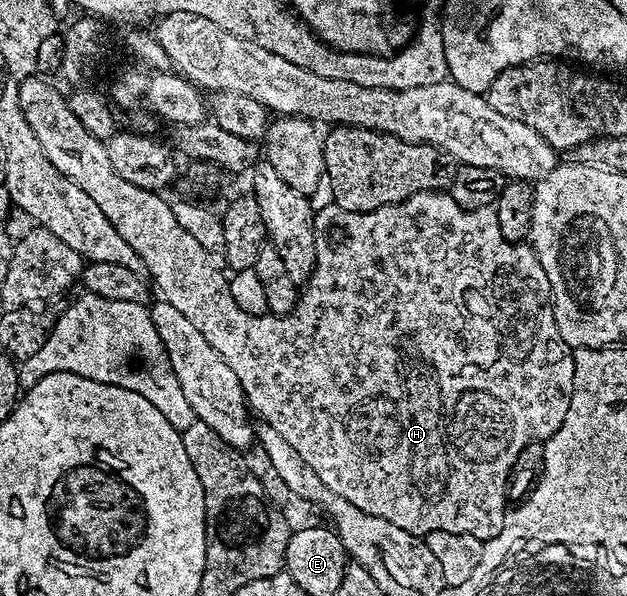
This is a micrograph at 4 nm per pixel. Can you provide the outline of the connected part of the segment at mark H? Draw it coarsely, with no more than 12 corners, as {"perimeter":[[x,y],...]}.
{"perimeter":[[44,77],[26,125],[326,489],[497,537],[566,421],[546,269],[427,191],[242,313]]}

